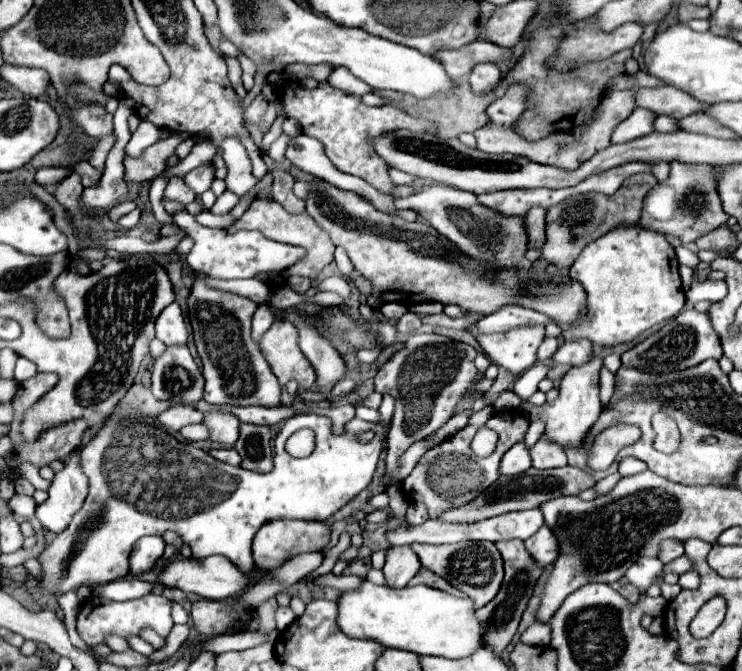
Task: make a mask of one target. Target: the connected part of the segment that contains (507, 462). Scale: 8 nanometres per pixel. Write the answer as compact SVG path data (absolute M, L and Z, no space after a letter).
M524 440L516 443L502 458L500 464L500 472L506 476L516 476L526 472L532 466L531 457Z

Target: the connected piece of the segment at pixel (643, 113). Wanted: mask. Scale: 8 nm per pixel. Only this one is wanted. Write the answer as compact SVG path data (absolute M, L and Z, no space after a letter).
M636 108L612 134L612 144L624 144L628 140L636 140L640 136L646 136L652 132L652 120L654 112Z

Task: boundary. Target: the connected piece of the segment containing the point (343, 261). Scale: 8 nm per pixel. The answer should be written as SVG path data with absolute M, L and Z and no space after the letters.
M336 247L335 252L334 252L334 260L337 264L337 267L339 270L345 275L349 276L354 268L349 268L352 267L352 263L350 259L348 258L346 252L344 249L340 247Z

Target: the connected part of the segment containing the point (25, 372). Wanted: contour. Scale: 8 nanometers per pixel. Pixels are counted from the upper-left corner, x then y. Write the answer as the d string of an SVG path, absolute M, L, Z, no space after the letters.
M18 358L16 370L14 370L14 380L16 382L24 382L24 380L32 378L34 374L36 374L36 366L30 360L26 360L26 358Z

